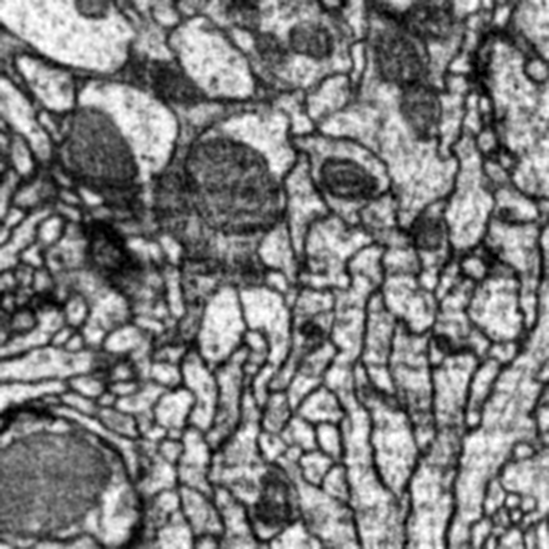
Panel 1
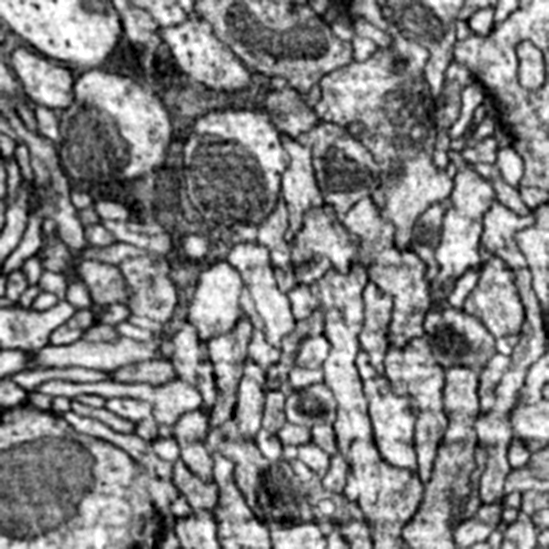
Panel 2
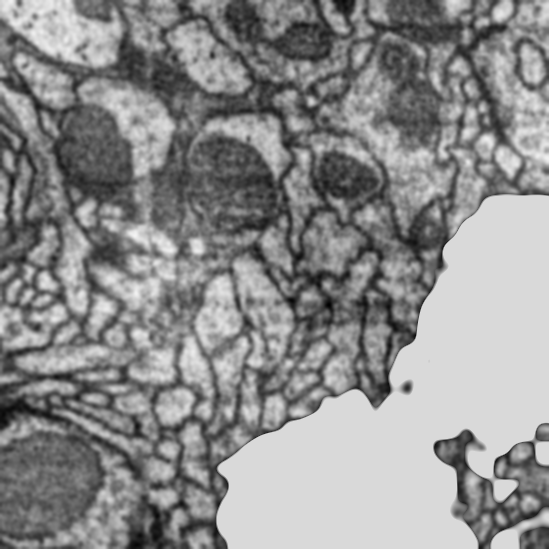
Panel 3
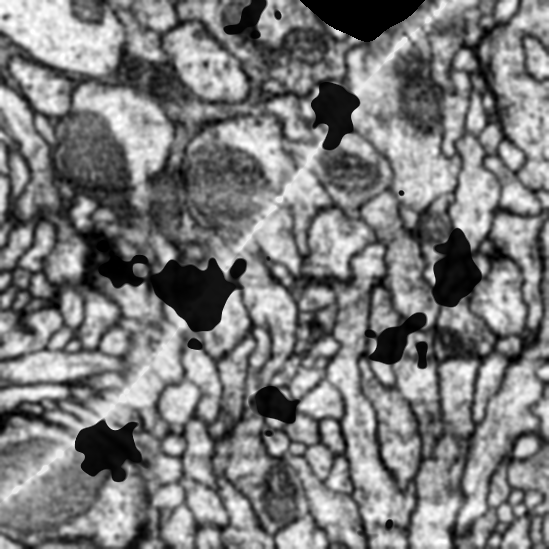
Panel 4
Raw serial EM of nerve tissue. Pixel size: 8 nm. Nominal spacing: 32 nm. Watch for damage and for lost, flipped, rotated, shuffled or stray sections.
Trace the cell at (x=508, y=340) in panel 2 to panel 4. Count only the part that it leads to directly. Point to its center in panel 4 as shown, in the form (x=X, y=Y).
(x=511, y=346)

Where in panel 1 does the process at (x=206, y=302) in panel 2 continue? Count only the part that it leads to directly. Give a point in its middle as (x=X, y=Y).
(x=222, y=328)

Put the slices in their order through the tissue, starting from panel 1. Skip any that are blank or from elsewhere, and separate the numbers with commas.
1, 4, 3, 2

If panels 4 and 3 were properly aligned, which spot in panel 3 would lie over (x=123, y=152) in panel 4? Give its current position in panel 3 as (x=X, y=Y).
(x=127, y=147)

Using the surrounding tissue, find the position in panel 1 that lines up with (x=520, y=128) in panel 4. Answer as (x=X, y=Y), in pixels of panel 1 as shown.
(x=516, y=133)

